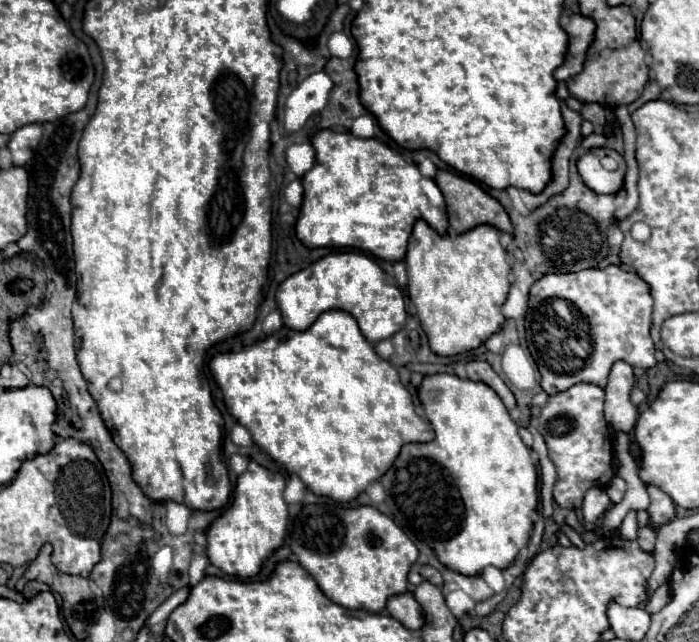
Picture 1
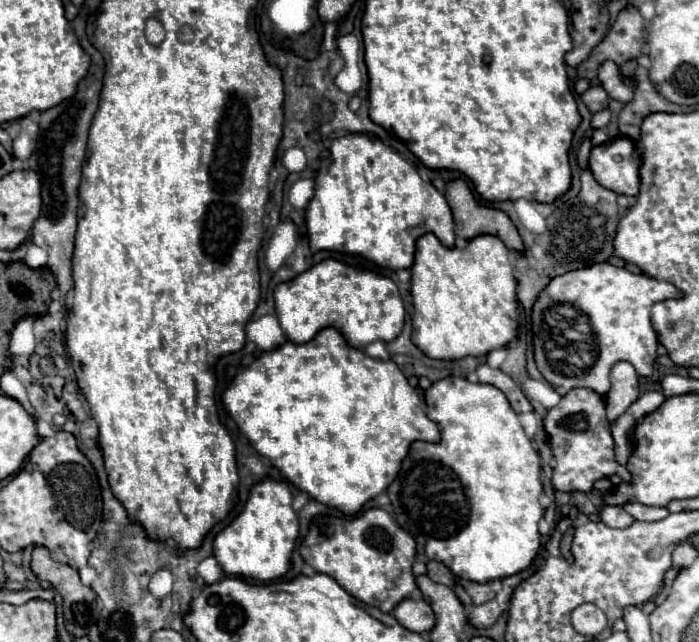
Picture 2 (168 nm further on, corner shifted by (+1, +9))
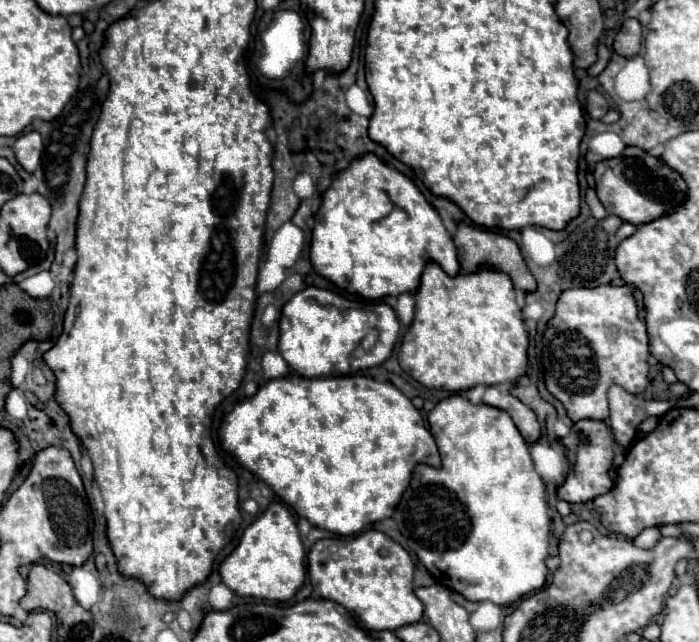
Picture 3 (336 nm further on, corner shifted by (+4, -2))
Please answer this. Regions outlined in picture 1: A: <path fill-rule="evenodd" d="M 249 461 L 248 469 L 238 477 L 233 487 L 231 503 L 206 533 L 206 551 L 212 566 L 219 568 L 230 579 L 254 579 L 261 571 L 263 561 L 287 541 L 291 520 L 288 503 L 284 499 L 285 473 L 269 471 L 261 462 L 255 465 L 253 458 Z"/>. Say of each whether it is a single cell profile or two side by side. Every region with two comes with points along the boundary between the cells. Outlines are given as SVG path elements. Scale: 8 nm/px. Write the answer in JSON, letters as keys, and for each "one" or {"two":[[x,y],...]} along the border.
{"A":"one"}

